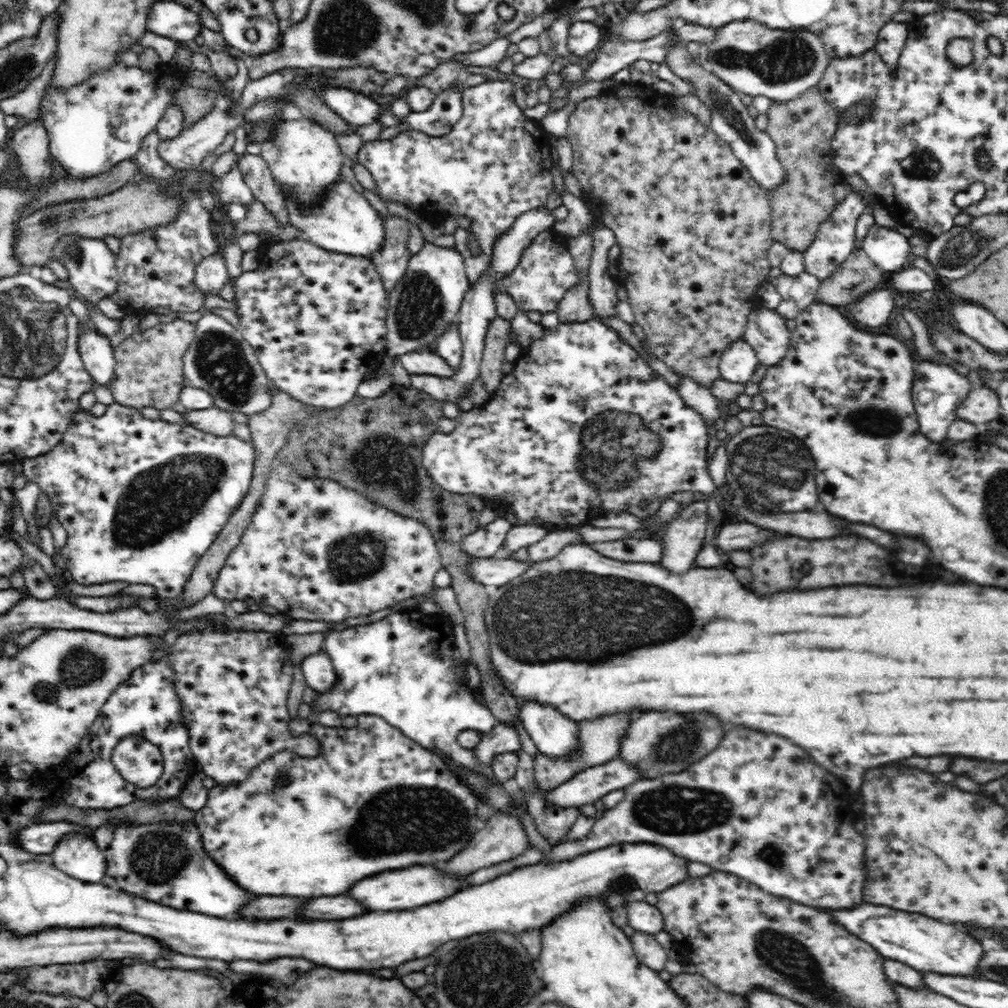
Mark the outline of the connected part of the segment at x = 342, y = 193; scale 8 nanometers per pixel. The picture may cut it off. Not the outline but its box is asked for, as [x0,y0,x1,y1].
[283,180,385,258]

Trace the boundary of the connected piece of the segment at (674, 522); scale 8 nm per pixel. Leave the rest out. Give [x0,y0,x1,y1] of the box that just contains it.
[660,501,708,572]

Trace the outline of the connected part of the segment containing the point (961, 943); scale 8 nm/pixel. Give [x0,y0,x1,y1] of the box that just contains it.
[827,902,984,977]

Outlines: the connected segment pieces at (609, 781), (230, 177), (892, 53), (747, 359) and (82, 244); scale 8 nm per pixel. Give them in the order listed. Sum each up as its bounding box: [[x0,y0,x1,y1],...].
[[543,756,644,807],[214,163,254,206],[874,21,908,70],[719,341,759,383],[52,235,118,307]]

